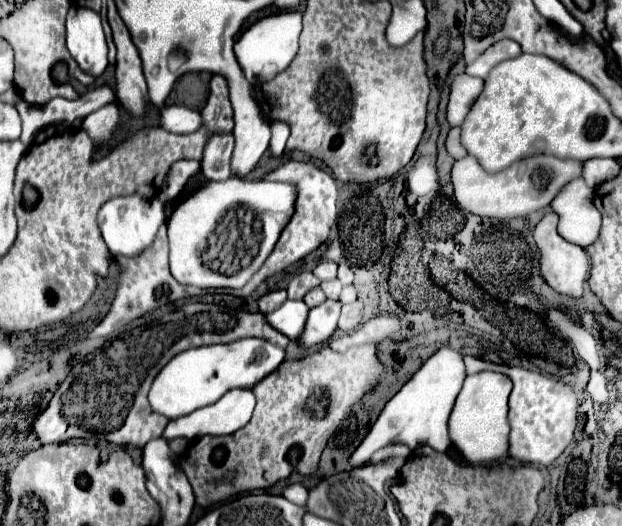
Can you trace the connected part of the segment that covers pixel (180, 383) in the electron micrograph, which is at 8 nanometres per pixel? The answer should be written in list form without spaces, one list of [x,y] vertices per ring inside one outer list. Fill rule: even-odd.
[[[244,338],[230,344],[212,344],[190,348],[176,354],[156,376],[150,386],[150,408],[168,420],[186,416],[198,408],[204,408],[222,398],[232,388],[252,388],[270,372],[274,372],[284,360],[284,348],[276,348],[260,338]]]

